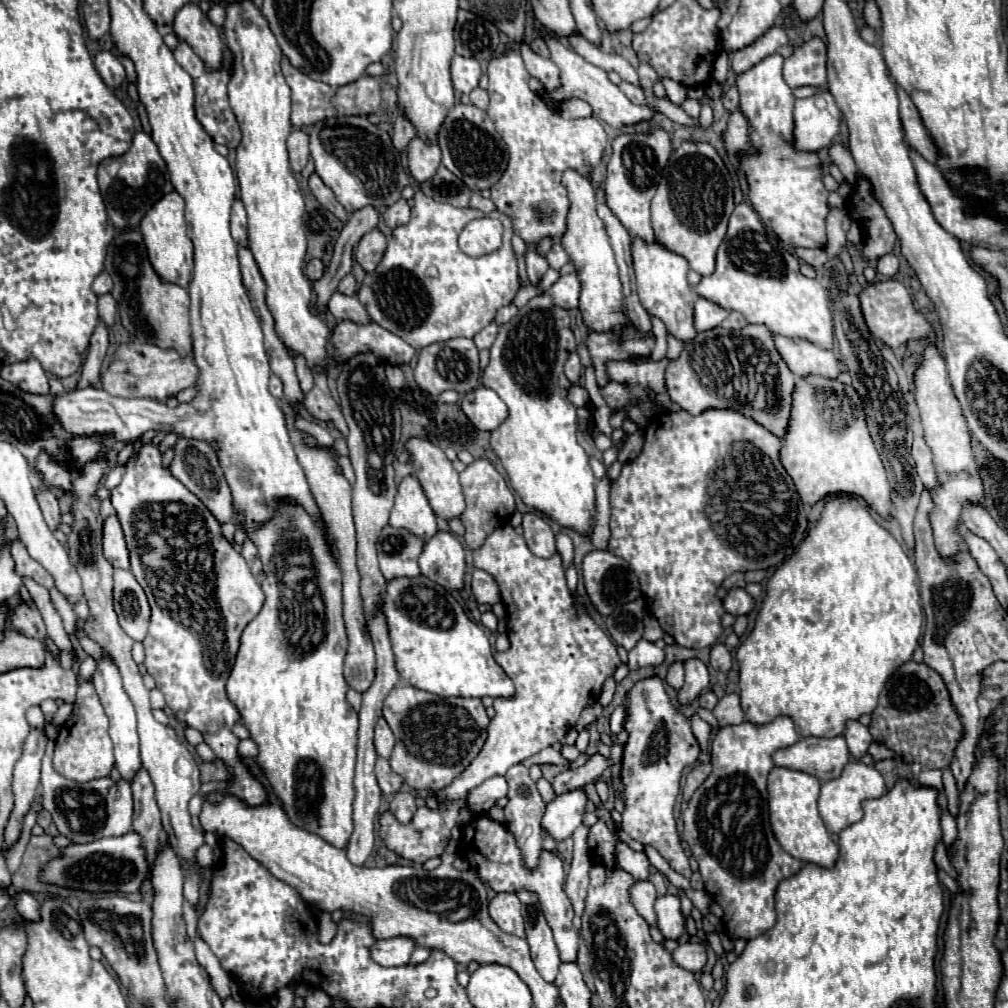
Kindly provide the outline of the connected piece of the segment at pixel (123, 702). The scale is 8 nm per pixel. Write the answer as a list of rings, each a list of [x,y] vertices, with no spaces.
[[[97,660],[97,672],[93,674],[93,684],[95,690],[103,702],[103,708],[109,716],[109,734],[115,744],[115,766],[121,772],[121,778],[127,782],[133,782],[135,774],[141,770],[141,756],[139,756],[139,738],[135,730],[135,708],[131,706],[131,700],[127,698],[123,684],[121,684],[121,674],[119,668],[111,660]]]

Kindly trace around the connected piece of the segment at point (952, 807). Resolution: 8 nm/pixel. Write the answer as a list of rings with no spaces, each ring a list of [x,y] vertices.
[[[949,768],[943,772],[943,784],[945,784],[947,800],[949,800],[949,812],[955,816],[959,812],[959,808],[957,808],[957,804],[959,804],[959,790],[957,790],[955,778],[953,778],[953,774],[951,774]]]

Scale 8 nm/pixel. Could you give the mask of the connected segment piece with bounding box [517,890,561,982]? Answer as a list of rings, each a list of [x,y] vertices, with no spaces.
[[[517,892],[521,904],[523,904],[523,918],[525,918],[525,938],[531,946],[531,958],[535,962],[537,972],[547,982],[555,982],[555,976],[559,972],[559,952],[557,944],[553,940],[553,932],[541,912],[539,900],[531,892]]]

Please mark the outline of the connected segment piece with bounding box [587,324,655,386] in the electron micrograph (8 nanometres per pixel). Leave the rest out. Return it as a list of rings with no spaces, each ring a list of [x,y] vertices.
[[[631,324],[623,330],[621,338],[615,338],[613,334],[597,334],[591,332],[587,338],[587,346],[593,358],[595,374],[597,374],[597,384],[605,386],[607,372],[605,372],[605,362],[609,360],[633,360],[633,358],[647,358],[653,350],[655,336],[643,336],[639,334]]]

